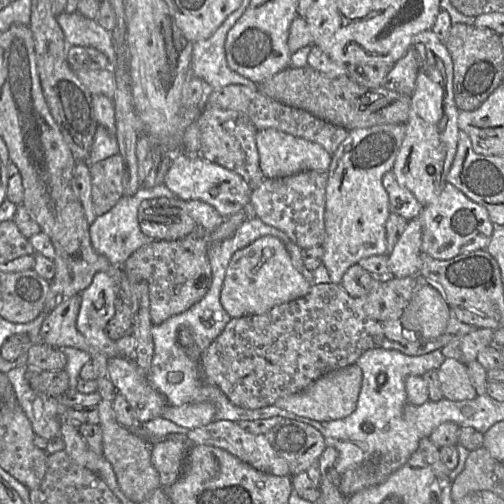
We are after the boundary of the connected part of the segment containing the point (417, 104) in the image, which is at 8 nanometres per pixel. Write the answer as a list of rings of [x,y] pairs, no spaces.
[[[427,30],[413,37],[411,47],[416,53],[419,70],[405,135],[391,170],[397,182],[425,207],[437,199],[447,183],[446,176],[458,147],[460,110],[454,100],[453,62],[445,43]]]

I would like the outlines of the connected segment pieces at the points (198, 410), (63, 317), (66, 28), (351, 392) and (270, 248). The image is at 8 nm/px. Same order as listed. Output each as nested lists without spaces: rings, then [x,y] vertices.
[[[209,402],[188,403],[182,406],[166,406],[162,417],[187,429],[205,426],[215,421],[215,406]]]
[[[76,294],[56,306],[43,320],[40,328],[40,343],[53,348],[73,347],[91,355],[96,350],[77,330],[76,321],[81,306],[80,294]]]
[[[78,12],[60,13],[57,22],[63,31],[68,45],[94,47],[104,53],[110,66],[116,66],[111,32],[104,29],[97,20],[84,17]]]
[[[355,363],[319,378],[302,392],[279,398],[274,405],[297,416],[316,421],[343,419],[352,414],[357,407],[362,379],[362,370]]]
[[[271,235],[236,251],[226,271],[220,302],[231,318],[263,314],[308,294],[312,283],[297,271],[283,242]]]

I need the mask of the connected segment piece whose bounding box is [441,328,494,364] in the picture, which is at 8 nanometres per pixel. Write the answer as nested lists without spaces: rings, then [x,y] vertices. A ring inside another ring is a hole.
[[[477,328],[445,345],[441,352],[445,358],[453,358],[464,364],[475,361],[478,353],[493,344],[494,330]]]

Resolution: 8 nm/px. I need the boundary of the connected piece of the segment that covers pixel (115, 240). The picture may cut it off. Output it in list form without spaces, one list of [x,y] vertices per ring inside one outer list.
[[[164,184],[153,188],[141,186],[134,195],[122,196],[108,212],[97,216],[89,227],[91,243],[95,251],[107,257],[112,264],[122,266],[137,249],[156,241],[141,231],[138,222],[138,207],[143,200],[160,197],[173,198],[176,196]]]

